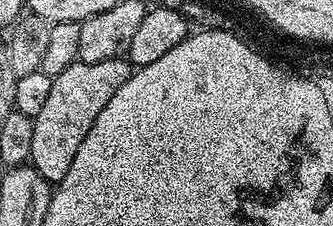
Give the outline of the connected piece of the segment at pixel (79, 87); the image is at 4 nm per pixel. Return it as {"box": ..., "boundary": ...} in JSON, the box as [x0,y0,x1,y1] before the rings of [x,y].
{"box":[30,56,133,186],"boundary":[[[115,56],[106,62],[82,62],[66,66],[62,74],[52,77],[50,95],[32,125],[34,138],[30,141],[30,164],[55,186],[62,178],[66,178],[66,170],[70,170],[70,162],[74,162],[74,154],[78,154],[78,146],[82,146],[82,138],[86,138],[90,126],[94,126],[94,118],[102,114],[106,102],[118,94],[118,86],[122,86],[132,77],[133,65],[127,59]]]}

